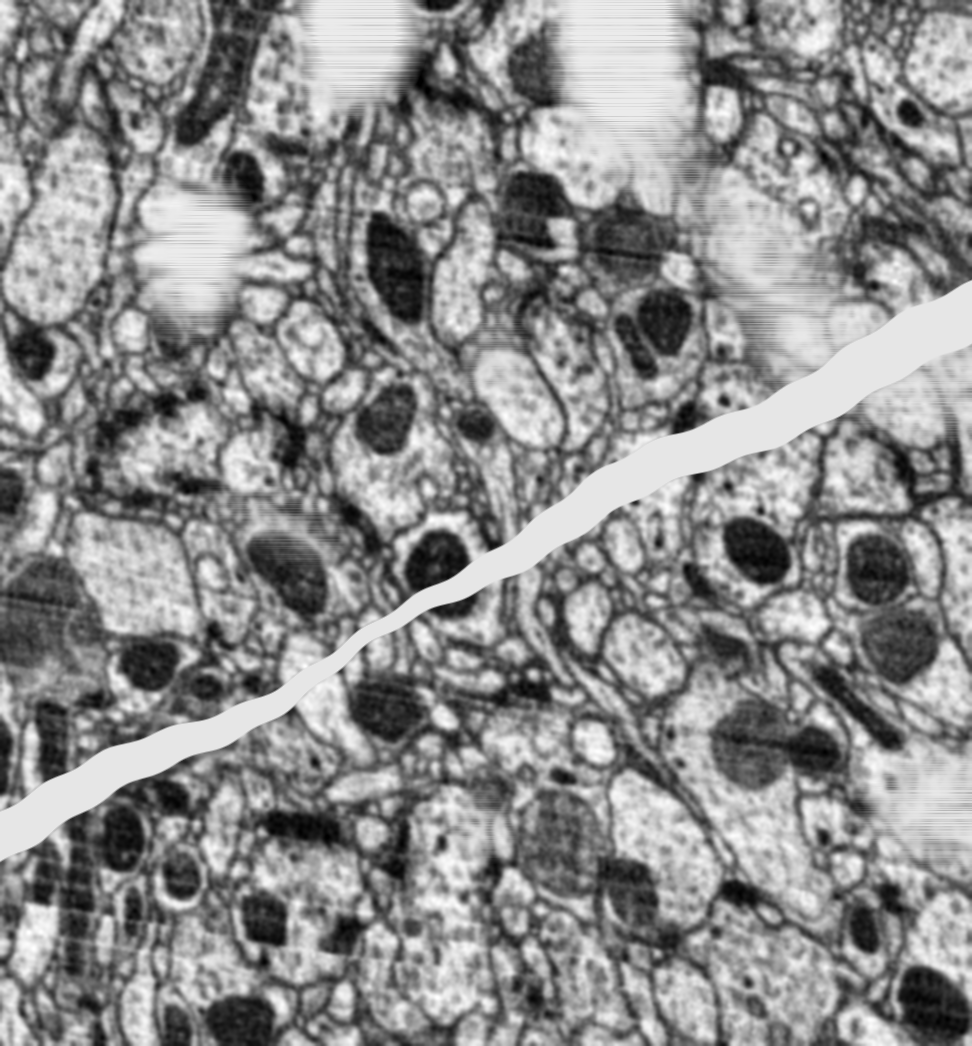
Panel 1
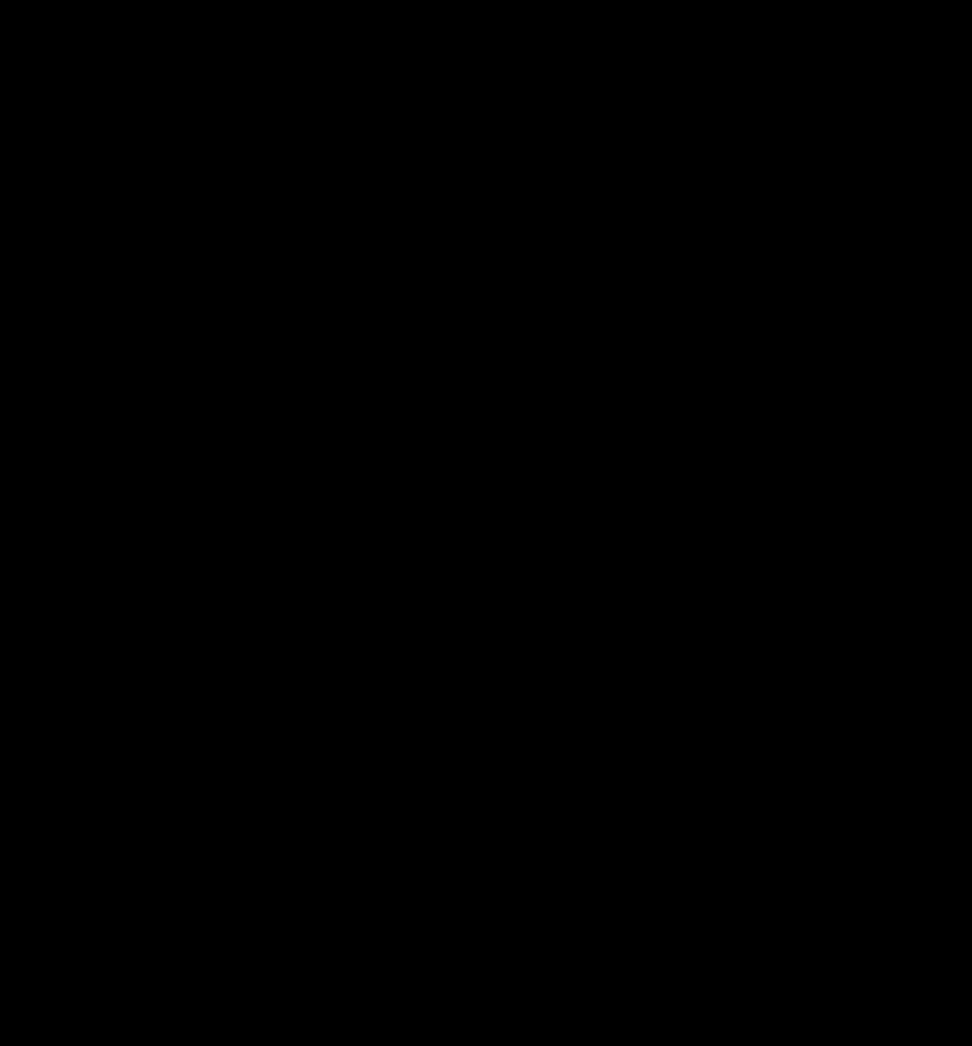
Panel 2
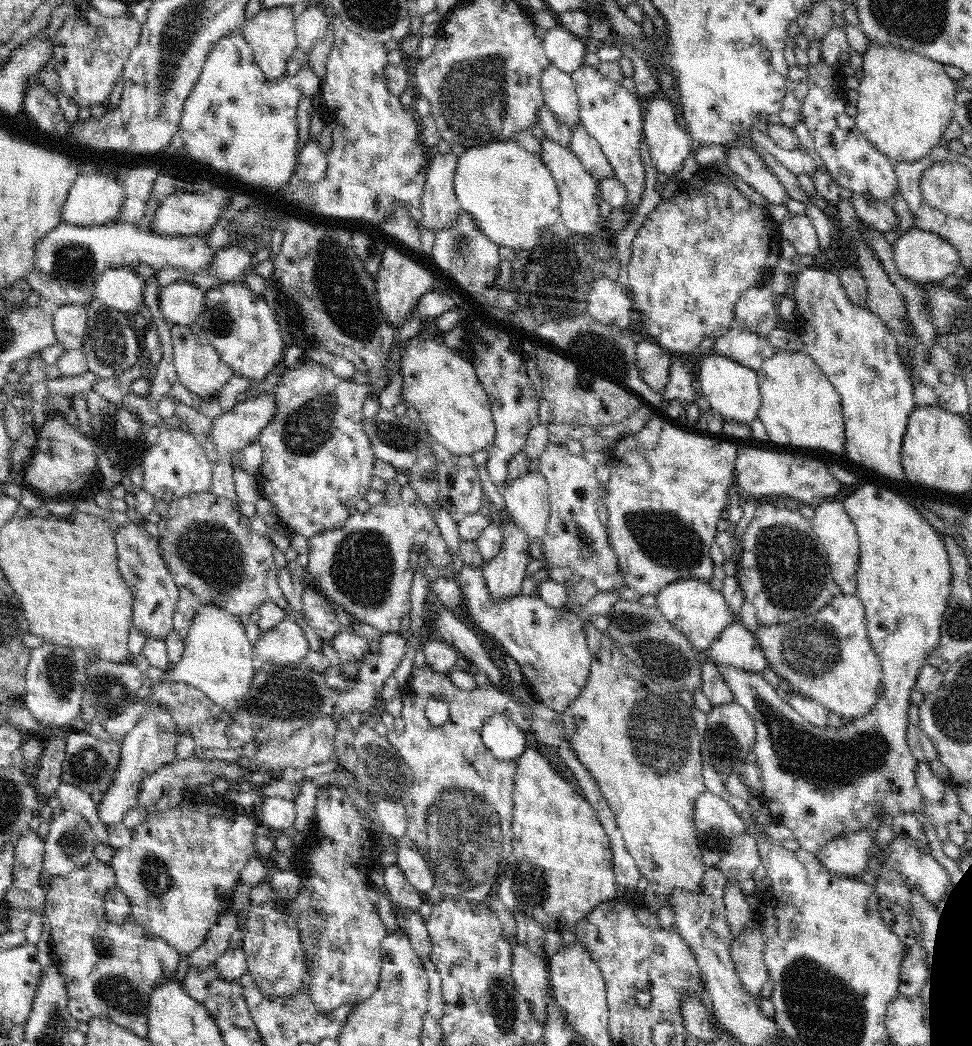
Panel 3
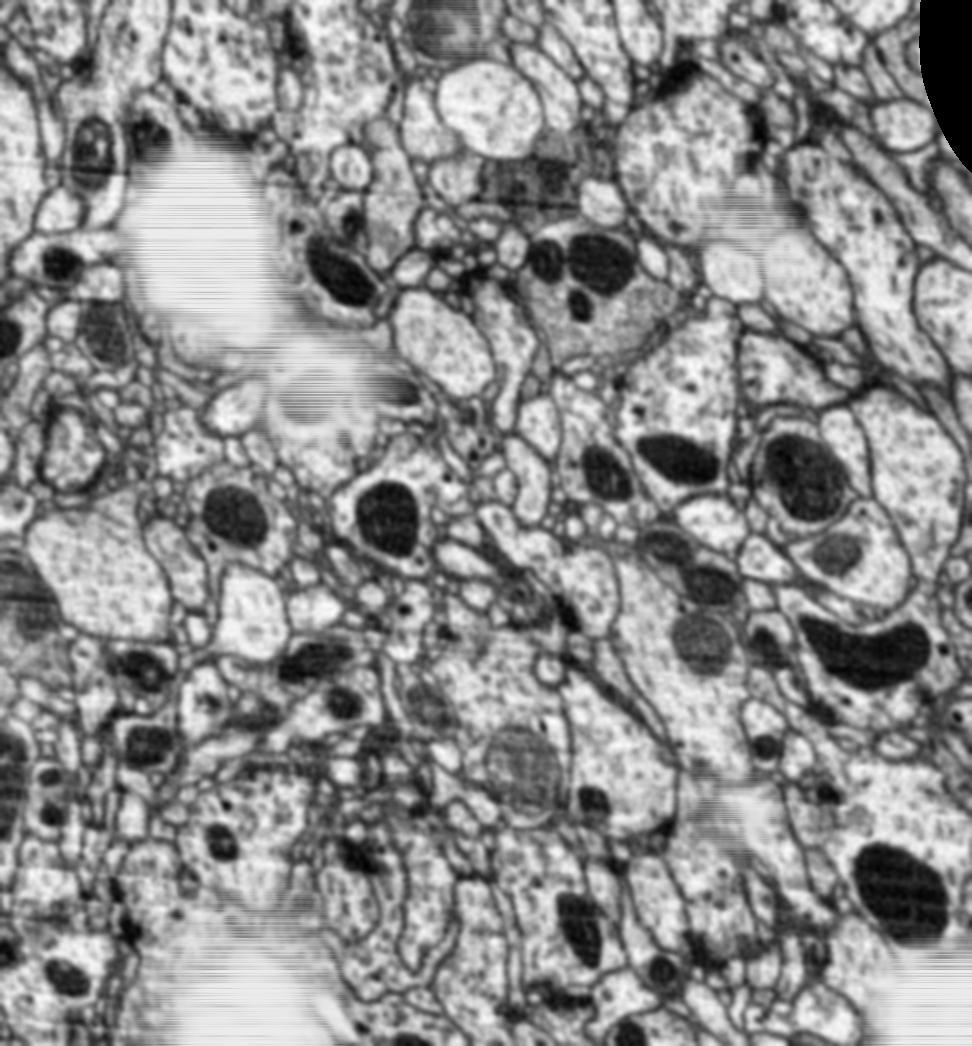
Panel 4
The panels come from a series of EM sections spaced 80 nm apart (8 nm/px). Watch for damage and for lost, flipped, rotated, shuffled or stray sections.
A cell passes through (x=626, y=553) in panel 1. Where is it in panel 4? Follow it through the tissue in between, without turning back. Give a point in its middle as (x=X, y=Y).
(x=539, y=421)

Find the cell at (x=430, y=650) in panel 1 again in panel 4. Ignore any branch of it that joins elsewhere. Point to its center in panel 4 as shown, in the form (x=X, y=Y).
(x=345, y=567)

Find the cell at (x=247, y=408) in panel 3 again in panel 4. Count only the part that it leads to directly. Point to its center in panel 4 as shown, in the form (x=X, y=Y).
(x=233, y=411)

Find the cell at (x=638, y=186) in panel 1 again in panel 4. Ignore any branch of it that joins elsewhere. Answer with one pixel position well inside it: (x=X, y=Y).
(x=561, y=99)

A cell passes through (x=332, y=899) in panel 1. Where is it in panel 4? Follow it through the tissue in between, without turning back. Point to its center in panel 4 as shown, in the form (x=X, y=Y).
(x=244, y=838)

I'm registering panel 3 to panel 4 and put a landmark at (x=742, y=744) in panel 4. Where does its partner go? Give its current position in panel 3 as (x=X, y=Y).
(x=685, y=836)

